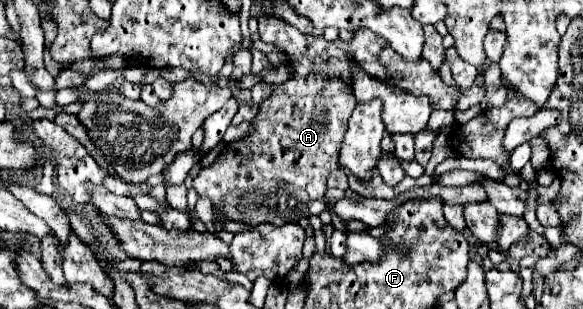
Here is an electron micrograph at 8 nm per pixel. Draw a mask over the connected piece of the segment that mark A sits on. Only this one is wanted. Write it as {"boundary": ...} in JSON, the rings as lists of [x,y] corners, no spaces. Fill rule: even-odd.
{"boundary":[[[259,16],[257,22],[261,40],[277,44],[277,48],[287,54],[289,64],[293,66],[293,78],[277,84],[273,94],[259,106],[251,134],[239,142],[227,144],[215,164],[203,168],[193,182],[195,192],[201,198],[211,200],[213,226],[219,232],[227,218],[223,216],[223,210],[217,208],[217,202],[223,202],[231,192],[237,192],[237,196],[253,192],[263,180],[283,180],[303,188],[311,200],[325,196],[327,176],[337,168],[347,118],[357,104],[351,88],[351,60],[359,62],[369,76],[389,86],[397,86],[415,96],[427,94],[435,110],[455,110],[455,100],[461,96],[461,90],[447,86],[425,58],[415,62],[403,60],[403,56],[399,56],[381,36],[367,28],[355,30],[351,42],[327,42],[323,36],[303,34],[273,16]]]}

